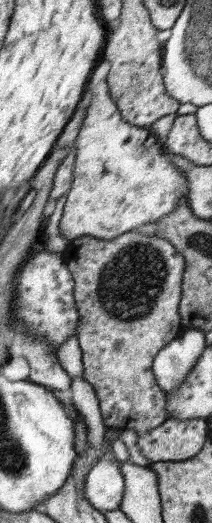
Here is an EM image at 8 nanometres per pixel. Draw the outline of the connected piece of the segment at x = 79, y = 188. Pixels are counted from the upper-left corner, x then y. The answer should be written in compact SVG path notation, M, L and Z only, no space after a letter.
M103 60L94 67L90 77L88 77L86 87L90 89L90 86L96 85L96 91L88 99L90 100L88 111L86 111L86 117L82 121L82 127L80 127L75 143L74 177L67 193L66 203L64 203L62 219L60 219L60 232L70 242L82 235L112 240L118 235L136 229L136 227L156 223L164 215L172 213L176 209L176 205L180 203L180 199L189 201L186 174L162 152L162 146L156 139L156 135L152 135L148 128L141 128L128 123L122 117L116 102L112 100L109 94L107 79L100 79L100 75L96 75L98 79L92 79L95 69L99 69L100 65L104 65Z

